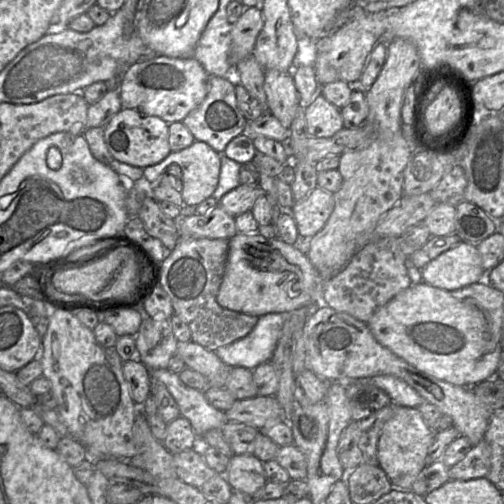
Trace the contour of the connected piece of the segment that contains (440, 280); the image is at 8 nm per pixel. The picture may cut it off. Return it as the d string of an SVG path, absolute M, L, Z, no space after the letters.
M461 241L431 260L421 273L423 282L453 291L484 280L487 272L477 246Z

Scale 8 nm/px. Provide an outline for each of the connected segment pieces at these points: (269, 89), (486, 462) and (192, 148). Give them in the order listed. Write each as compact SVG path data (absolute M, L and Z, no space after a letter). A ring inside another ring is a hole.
M266 70L264 90L267 96L268 112L276 117L283 127L290 128L300 105L292 72Z
M483 439L472 445L465 457L450 468L450 480L485 478L490 470L491 451Z
M195 140L189 147L171 152L161 162L143 169L143 175L147 185L154 185L164 177L168 167L172 164L180 166L182 171L182 199L184 205L197 206L209 197L212 197L218 186L220 169L221 169L221 154L215 151L207 143Z

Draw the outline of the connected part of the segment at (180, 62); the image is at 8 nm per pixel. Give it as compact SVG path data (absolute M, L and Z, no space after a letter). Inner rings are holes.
M157 56L149 61L134 63L120 76L122 109L133 109L147 116L156 116L169 124L182 122L205 99L209 77L203 66L193 57Z

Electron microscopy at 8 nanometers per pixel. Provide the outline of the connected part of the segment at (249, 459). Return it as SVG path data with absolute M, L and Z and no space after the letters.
M234 454L224 476L234 491L253 496L268 481L263 463L253 454Z

